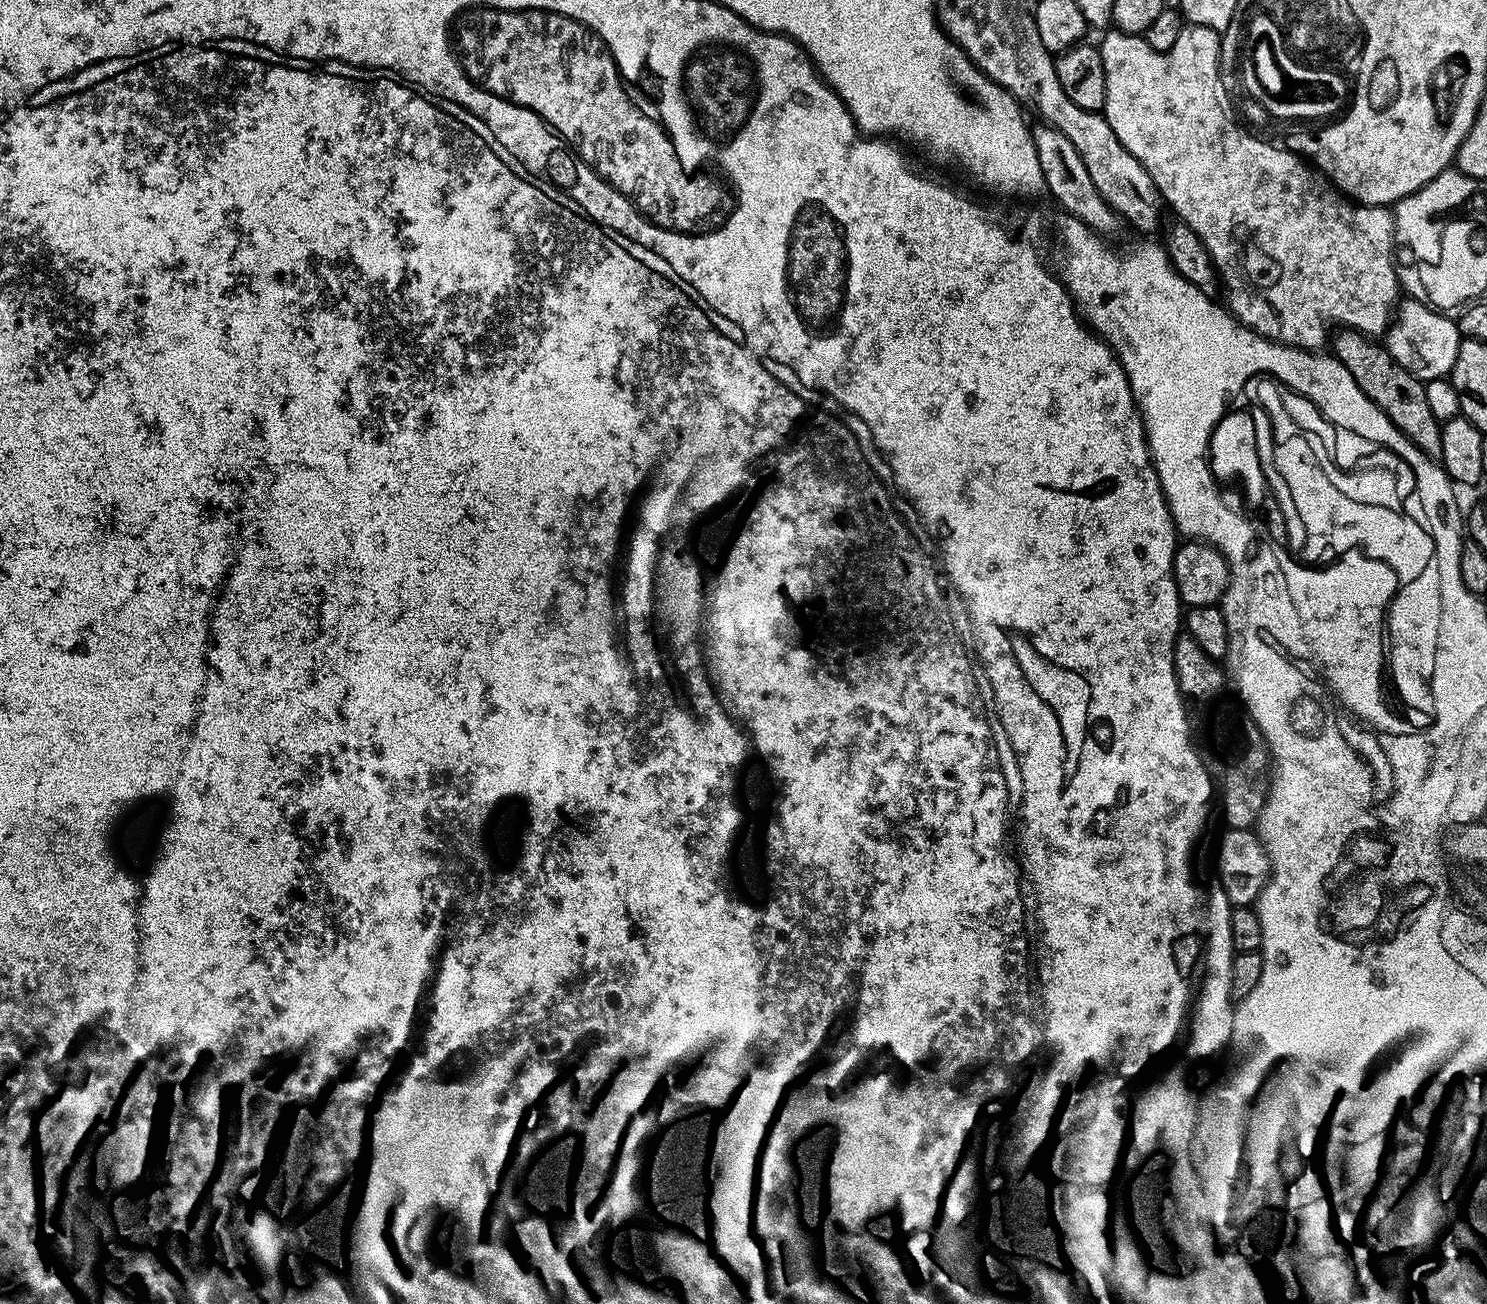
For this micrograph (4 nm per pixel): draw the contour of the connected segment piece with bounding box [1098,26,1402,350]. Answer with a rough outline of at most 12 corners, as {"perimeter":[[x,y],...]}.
{"perimeter":[[1098,40],[1102,113],[1226,307],[1387,333],[1394,216],[1220,101],[1220,40]]}

